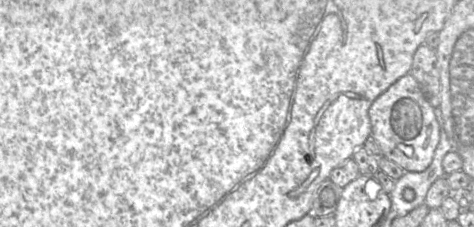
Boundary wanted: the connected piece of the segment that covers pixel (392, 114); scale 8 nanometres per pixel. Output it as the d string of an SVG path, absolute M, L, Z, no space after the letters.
M411 74L399 78L373 101L369 117L371 135L378 142L383 156L405 171L422 172L428 168L439 144L439 124L433 106L424 97Z

